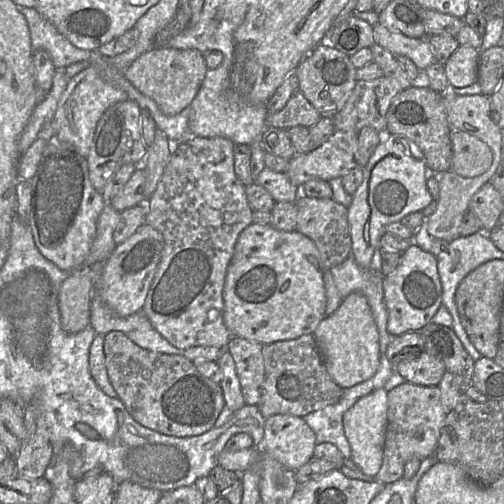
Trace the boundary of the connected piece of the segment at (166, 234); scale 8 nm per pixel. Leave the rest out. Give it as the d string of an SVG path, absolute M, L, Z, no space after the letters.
M191 134L177 142L157 188L148 200L146 223L162 234L164 246L142 311L153 328L178 349L214 346L225 350L231 339L223 318L223 289L238 237L252 223L253 216L246 186L235 173L234 148L234 142L224 137Z

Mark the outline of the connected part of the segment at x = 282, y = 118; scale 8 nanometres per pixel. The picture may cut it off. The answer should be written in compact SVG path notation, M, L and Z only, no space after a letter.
M297 89L293 92L283 109L268 113L266 124L277 128L288 129L294 126L313 127L321 118L320 113Z

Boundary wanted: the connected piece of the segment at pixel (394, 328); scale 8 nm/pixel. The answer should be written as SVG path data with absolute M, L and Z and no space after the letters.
M412 242L402 252L396 269L384 277L384 300L388 311L387 330L393 337L409 331L419 331L431 322L442 305L442 286L437 257Z

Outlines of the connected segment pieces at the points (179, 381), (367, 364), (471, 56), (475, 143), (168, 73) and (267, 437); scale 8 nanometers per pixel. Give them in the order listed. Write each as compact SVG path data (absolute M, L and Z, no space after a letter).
M120 331L104 335L104 354L107 375L117 397L132 418L142 426L174 437L197 436L214 427L225 406L222 389L219 384L204 377L186 357L146 350L134 344Z
M353 292L342 299L331 315L325 317L314 332L326 370L343 390L371 378L379 367L379 333L366 297Z
M459 45L444 65L452 87L463 88L477 82L480 54L478 49Z
M452 130L452 165L456 174L473 178L485 173L491 166L493 154L479 138L464 131Z
M157 47L139 56L124 76L139 92L154 100L163 114L176 115L191 104L207 70L205 55L197 49Z
M276 414L265 419L263 454L297 471L312 457L316 435L302 417Z

